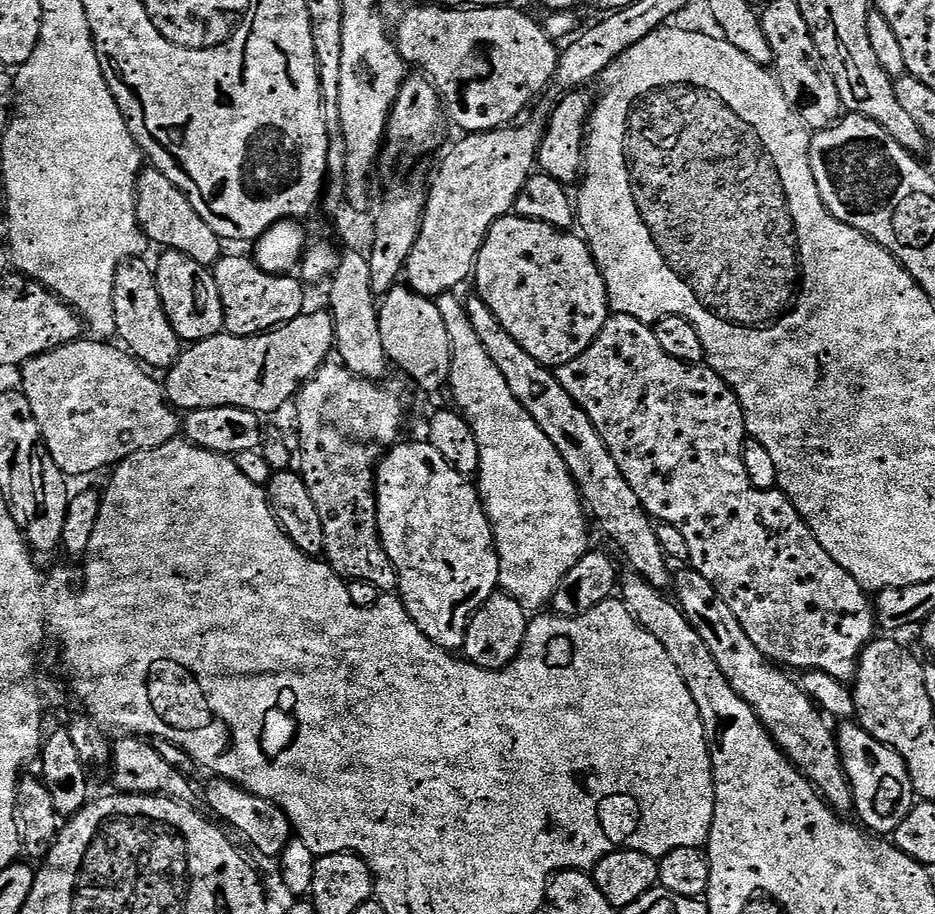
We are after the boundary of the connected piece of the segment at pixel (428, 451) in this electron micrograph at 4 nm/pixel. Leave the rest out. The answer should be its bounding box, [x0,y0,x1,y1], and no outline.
[374,442,496,650]

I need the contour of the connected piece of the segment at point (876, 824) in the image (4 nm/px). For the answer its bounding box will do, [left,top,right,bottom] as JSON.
[834,722,914,834]

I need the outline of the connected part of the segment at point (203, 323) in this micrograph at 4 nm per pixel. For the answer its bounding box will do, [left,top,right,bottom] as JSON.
[151,250,222,342]

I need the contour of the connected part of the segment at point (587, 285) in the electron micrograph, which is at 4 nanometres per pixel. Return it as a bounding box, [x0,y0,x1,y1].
[470,214,606,366]

